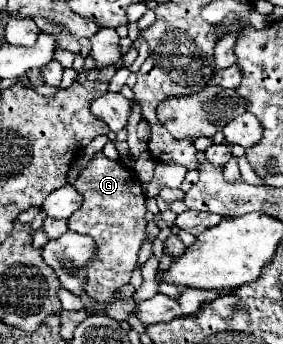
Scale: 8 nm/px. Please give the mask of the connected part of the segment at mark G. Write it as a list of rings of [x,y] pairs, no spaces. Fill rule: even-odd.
[[[97,152],[89,164],[79,172],[73,188],[81,192],[83,204],[73,216],[69,216],[67,226],[73,232],[87,234],[95,240],[95,256],[85,264],[85,292],[99,302],[113,302],[115,290],[129,282],[131,270],[137,264],[137,252],[145,240],[145,192],[141,182],[137,182],[135,172],[125,168],[119,160],[105,158]]]

